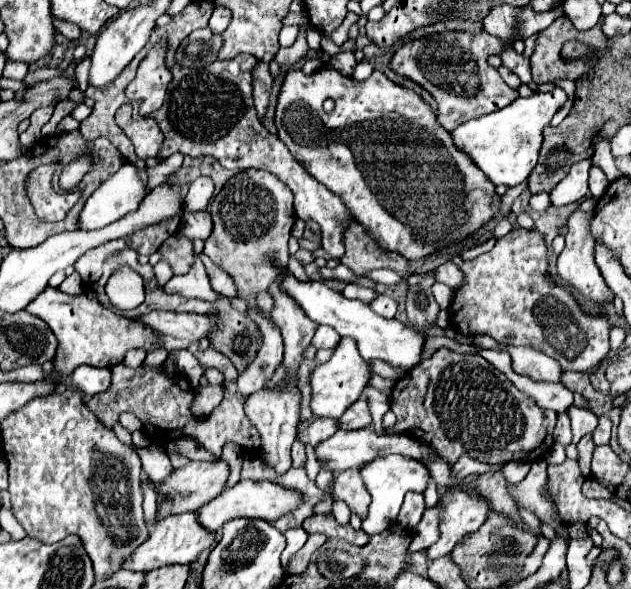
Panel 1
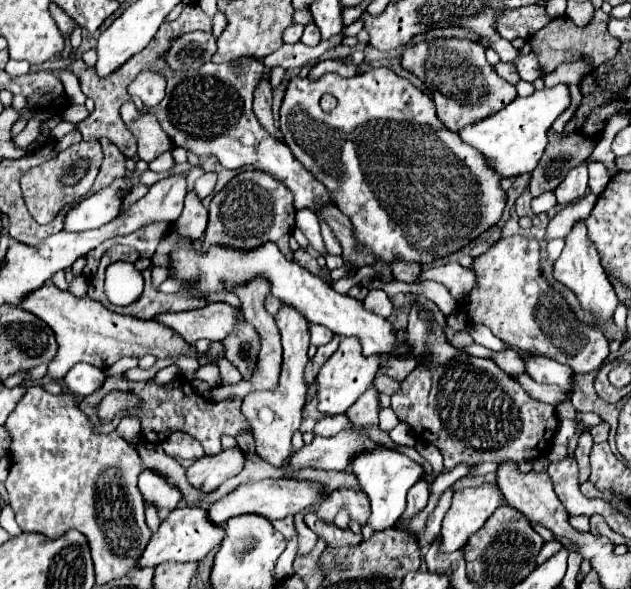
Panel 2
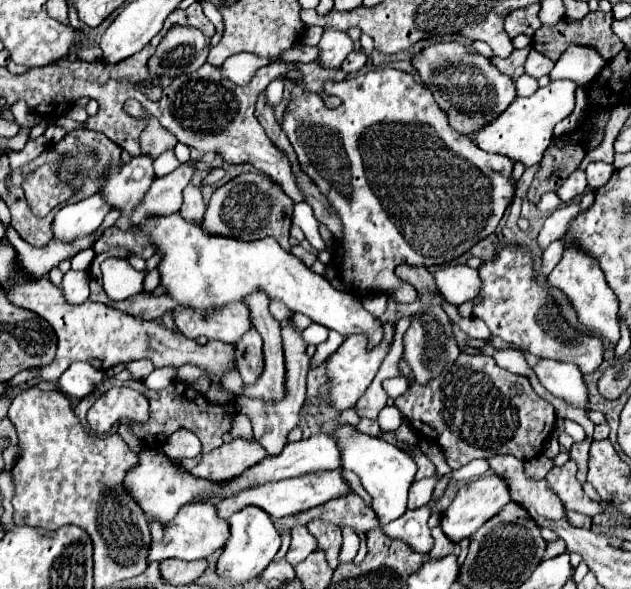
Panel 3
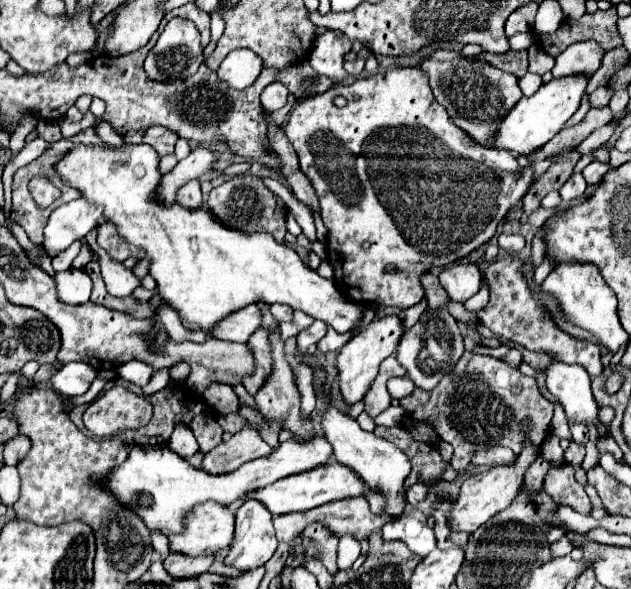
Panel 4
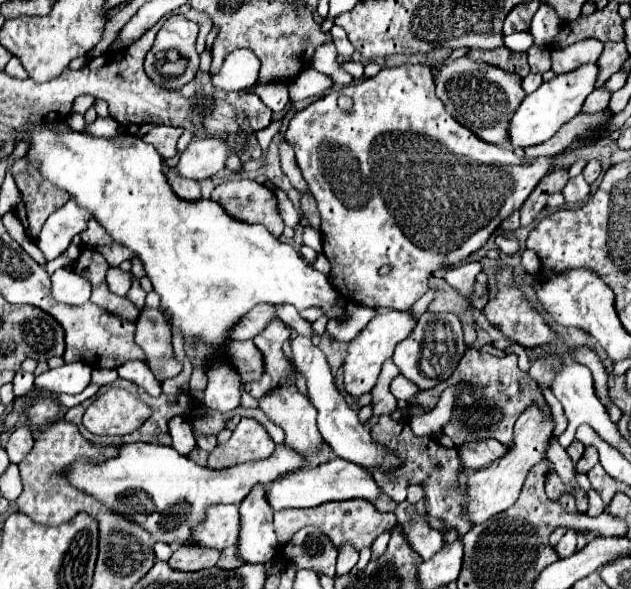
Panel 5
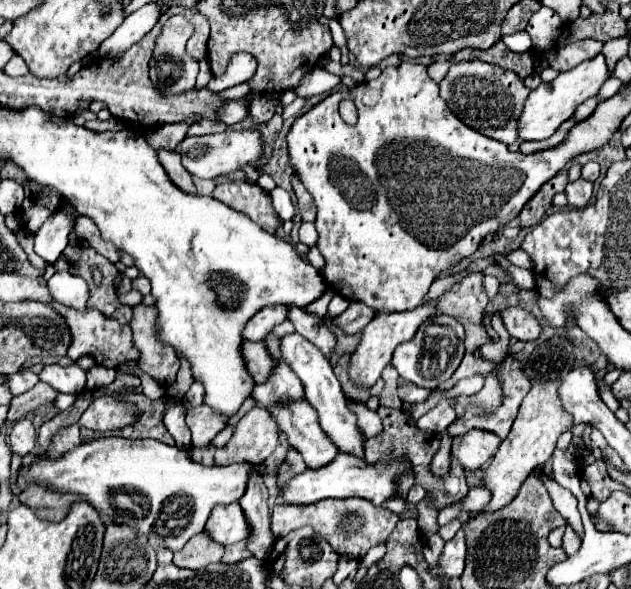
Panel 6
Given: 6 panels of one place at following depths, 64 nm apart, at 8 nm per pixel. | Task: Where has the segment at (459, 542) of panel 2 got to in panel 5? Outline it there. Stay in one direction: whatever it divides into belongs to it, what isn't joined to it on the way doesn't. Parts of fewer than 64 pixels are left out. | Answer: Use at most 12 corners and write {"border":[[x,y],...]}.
{"border":[[532,404],[512,448],[468,476],[472,524],[508,510],[530,468],[546,460],[554,416]]}

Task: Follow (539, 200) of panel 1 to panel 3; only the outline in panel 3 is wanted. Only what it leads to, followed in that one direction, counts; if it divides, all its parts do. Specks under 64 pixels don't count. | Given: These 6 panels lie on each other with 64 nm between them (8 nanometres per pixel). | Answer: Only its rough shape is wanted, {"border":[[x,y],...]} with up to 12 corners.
{"border":[[548,192],[536,204],[542,212],[556,210],[560,198]]}

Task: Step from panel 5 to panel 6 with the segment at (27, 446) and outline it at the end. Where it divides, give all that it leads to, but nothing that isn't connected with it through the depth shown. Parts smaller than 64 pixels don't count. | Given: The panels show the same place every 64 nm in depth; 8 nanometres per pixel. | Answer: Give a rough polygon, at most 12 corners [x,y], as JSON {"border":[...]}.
{"border":[[32,420],[14,422],[10,450],[26,456],[36,446]]}

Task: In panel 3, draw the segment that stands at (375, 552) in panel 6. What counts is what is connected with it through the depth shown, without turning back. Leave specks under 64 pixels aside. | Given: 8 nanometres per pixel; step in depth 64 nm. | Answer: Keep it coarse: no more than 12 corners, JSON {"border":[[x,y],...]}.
{"border":[[428,506],[408,510],[382,528],[428,554],[434,538],[426,524]]}

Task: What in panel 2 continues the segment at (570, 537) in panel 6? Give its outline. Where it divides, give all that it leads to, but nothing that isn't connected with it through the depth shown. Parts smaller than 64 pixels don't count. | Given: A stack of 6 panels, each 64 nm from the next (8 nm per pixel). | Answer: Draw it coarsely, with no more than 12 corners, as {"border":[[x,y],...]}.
{"border":[[558,540],[544,542],[536,564],[542,564],[546,558],[554,556],[564,548]]}

